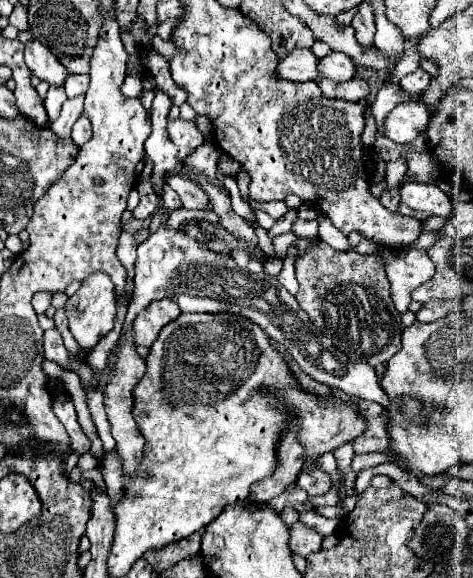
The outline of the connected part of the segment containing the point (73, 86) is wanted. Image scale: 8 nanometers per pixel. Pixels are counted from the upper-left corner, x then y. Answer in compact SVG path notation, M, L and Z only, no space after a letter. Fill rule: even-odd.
M71 74L65 84L63 84L63 90L67 92L69 98L75 98L75 96L85 96L89 88L89 76L87 74Z

